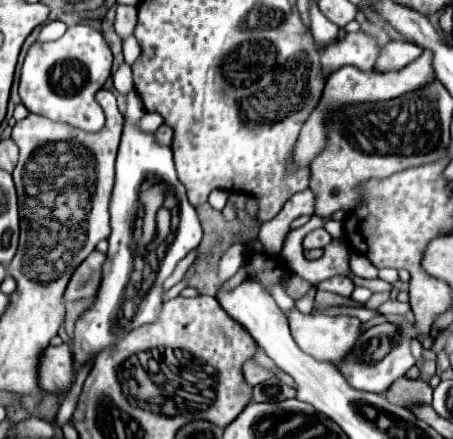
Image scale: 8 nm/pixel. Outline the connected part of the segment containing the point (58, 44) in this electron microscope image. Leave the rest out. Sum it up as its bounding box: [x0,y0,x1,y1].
[20,23,112,131]

